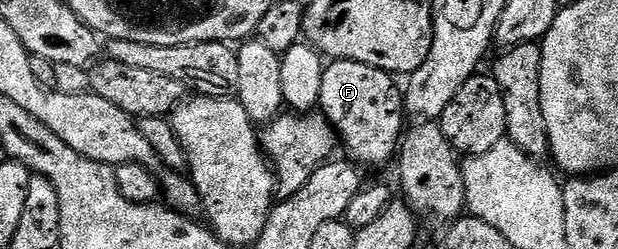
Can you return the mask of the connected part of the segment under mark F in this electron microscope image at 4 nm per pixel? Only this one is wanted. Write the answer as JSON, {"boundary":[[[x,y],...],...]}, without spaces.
{"boundary":[[[333,60],[325,66],[319,110],[333,125],[340,145],[350,154],[346,155],[358,167],[385,166],[398,157],[407,115],[403,90],[397,82],[394,75],[371,68],[371,64]]]}

